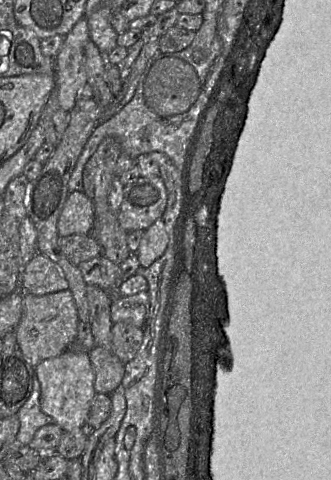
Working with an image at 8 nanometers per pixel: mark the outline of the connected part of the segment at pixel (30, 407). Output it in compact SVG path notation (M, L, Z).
M36 376L33 378L32 392L17 413L20 425L16 436L17 444L28 445L41 427L54 424L54 420L45 414L40 407L41 388Z

